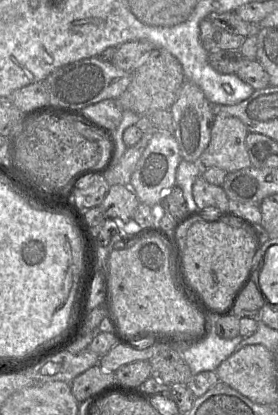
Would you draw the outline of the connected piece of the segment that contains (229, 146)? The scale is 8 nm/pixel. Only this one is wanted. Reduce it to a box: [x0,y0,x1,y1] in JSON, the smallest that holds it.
[199,115,252,173]

